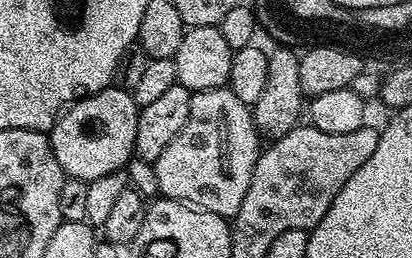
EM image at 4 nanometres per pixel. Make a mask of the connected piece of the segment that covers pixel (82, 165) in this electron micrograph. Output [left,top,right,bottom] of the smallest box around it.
[48,85,139,181]

